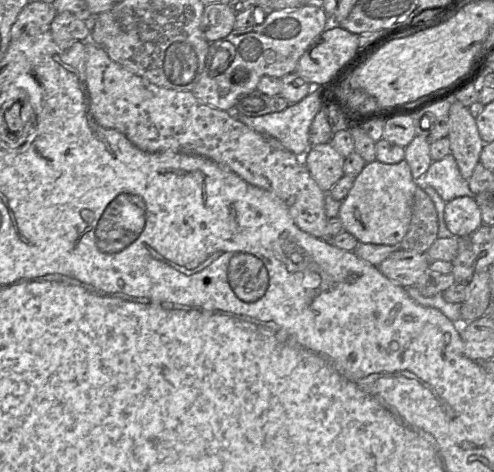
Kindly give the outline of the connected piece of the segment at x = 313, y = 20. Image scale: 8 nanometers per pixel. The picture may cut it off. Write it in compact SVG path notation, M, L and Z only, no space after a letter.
M319 5L268 11L262 24L233 29L227 37L210 43L204 69L191 92L204 105L234 111L237 99L257 90L261 77L281 79L295 72L299 58L331 22Z

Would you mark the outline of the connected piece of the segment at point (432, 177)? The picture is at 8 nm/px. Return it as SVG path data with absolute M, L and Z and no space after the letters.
M451 153L441 160L432 161L423 175L423 181L434 188L445 202L456 197L474 198L475 196L469 189L468 180L462 177L457 162Z

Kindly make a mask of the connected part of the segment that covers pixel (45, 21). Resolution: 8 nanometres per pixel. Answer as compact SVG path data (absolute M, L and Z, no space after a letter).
M29 2L10 31L10 41L21 36L38 36L50 30L57 12L52 3Z

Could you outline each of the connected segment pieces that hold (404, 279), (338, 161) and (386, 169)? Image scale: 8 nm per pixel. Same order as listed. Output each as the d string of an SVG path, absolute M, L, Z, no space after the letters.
M399 248L382 261L378 269L392 282L411 287L429 269L429 264L425 253Z
M329 142L310 146L301 158L312 178L325 193L344 175L345 157Z
M405 159L395 164L377 160L366 163L340 205L338 217L345 231L355 236L360 243L398 245L410 225L417 186Z

